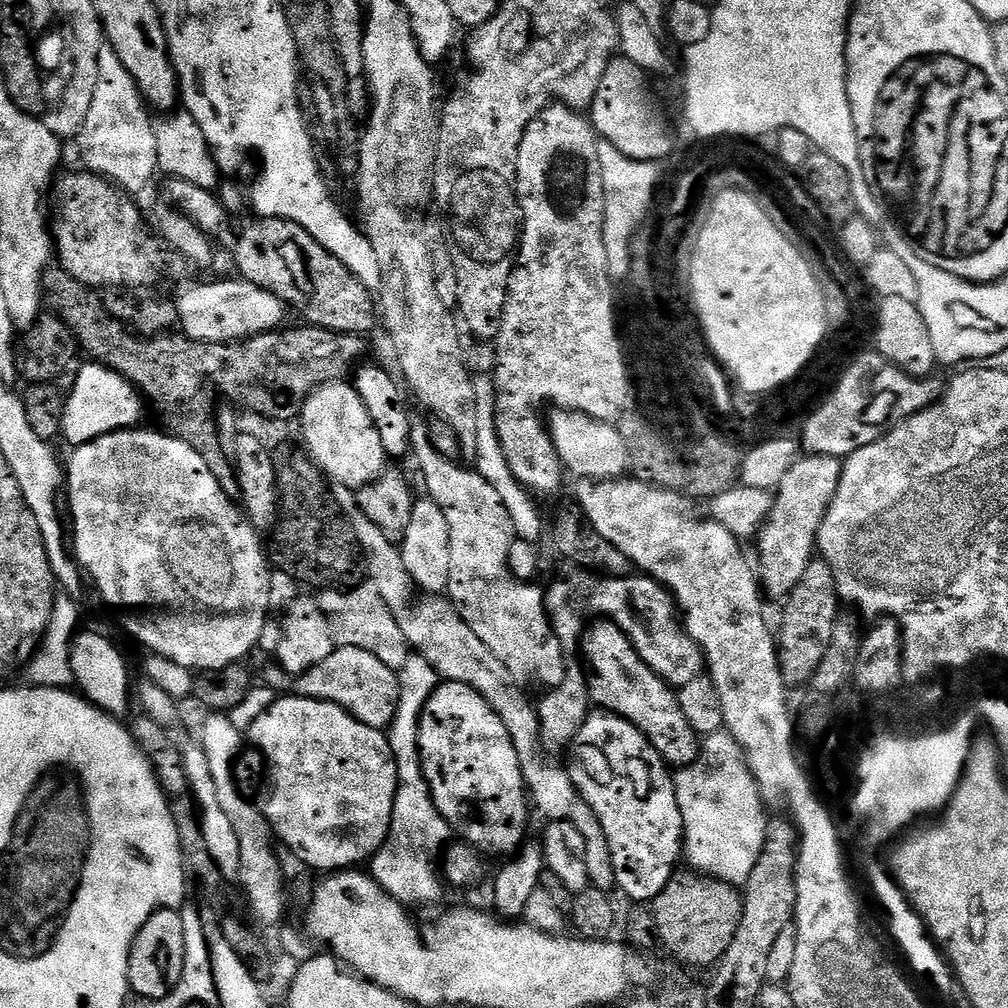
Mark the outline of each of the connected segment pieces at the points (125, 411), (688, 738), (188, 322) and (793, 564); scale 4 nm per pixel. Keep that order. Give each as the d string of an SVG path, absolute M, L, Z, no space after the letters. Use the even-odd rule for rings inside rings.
M88 362L85 365L72 384L72 393L67 393L62 418L63 439L68 439L72 446L97 440L111 432L120 432L123 428L137 427L144 408L146 412L146 404L140 393L130 381L122 378L122 374L104 364Z
M600 618L587 625L578 648L584 651L583 663L590 673L586 680L588 698L597 709L612 712L633 724L652 743L665 764L673 769L687 768L696 761L701 737L696 735L690 722L686 722L686 714L682 714L682 706L678 706L673 685L650 670L630 642L627 632L623 632L613 620Z
M216 280L213 284L196 284L176 300L178 324L183 335L192 340L231 344L248 337L275 332L285 322L286 305L273 292L254 286L249 280Z
M805 455L797 459L786 478L782 478L779 488L775 489L772 509L758 533L758 580L769 601L787 601L794 586L798 586L802 574L806 574L806 566L814 559L817 551L816 535L838 490L841 469L842 464L837 457Z

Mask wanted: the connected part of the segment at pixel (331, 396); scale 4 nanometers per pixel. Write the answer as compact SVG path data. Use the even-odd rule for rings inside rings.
M343 380L321 386L307 396L301 408L300 429L306 450L333 483L359 490L385 471L388 457L378 428L351 383Z

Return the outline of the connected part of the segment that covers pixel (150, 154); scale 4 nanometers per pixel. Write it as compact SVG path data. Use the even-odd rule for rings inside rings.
M101 55L96 77L98 86L94 90L94 103L90 106L90 114L86 114L86 122L78 137L83 167L111 180L125 192L137 194L143 190L144 184L151 182L152 168L154 172L153 117L136 88L134 78L130 78L118 57Z

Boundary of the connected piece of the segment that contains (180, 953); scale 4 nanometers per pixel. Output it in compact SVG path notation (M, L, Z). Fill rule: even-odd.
M158 908L138 930L128 959L128 987L141 996L141 1001L166 998L178 986L183 976L186 958L185 931L180 912L172 908Z

